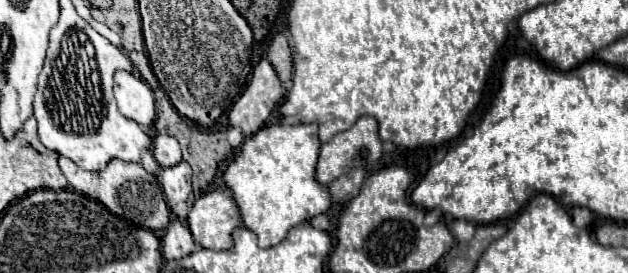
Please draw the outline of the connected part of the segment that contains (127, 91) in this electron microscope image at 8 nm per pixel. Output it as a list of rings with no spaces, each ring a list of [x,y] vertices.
[[[116,70],[114,96],[118,102],[118,110],[126,118],[130,118],[142,126],[150,126],[154,122],[154,116],[156,116],[154,94],[152,94],[148,82],[142,80],[138,74],[126,72],[126,70]]]

